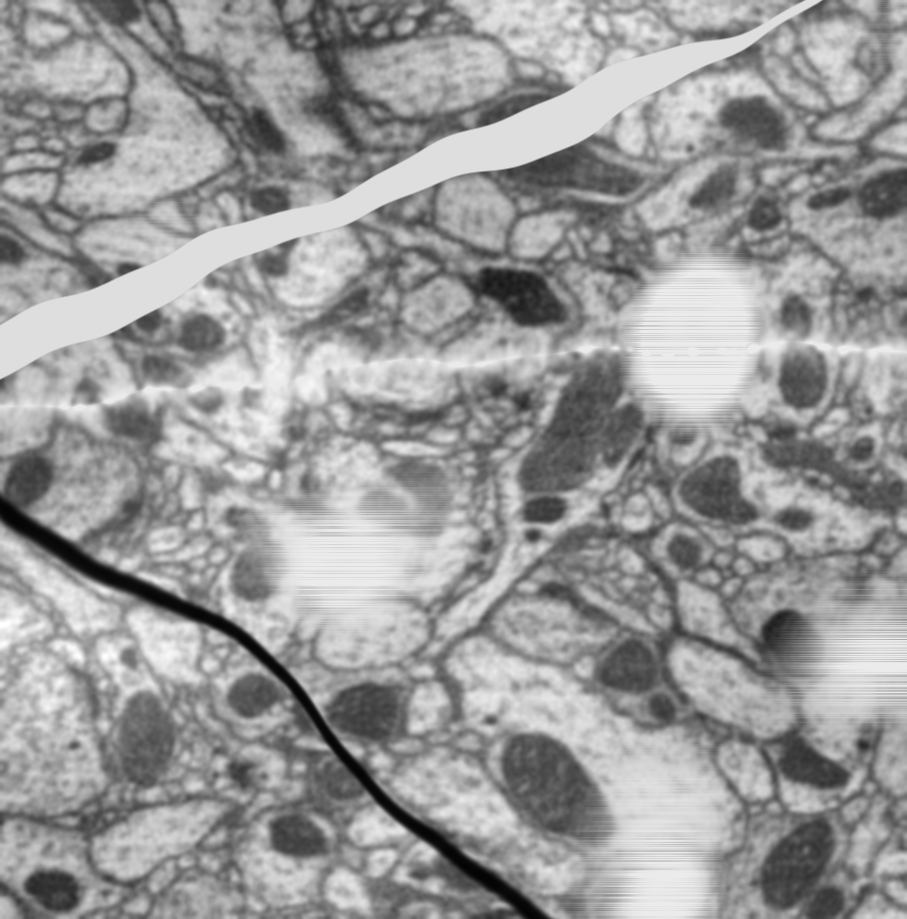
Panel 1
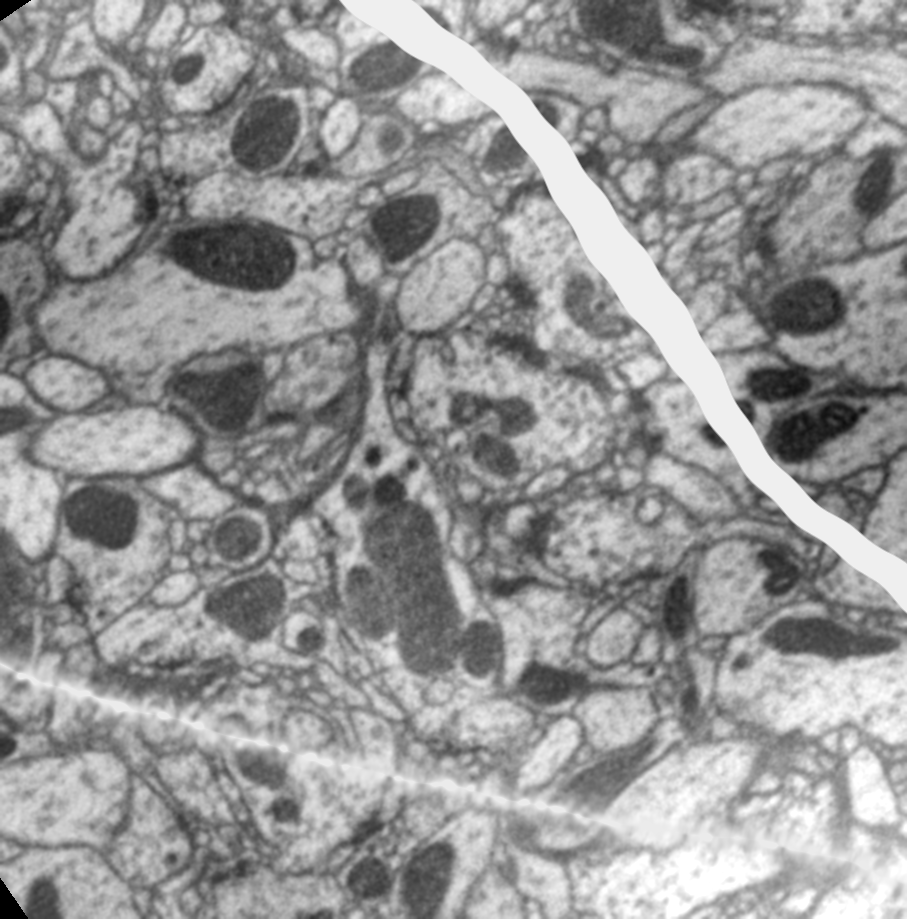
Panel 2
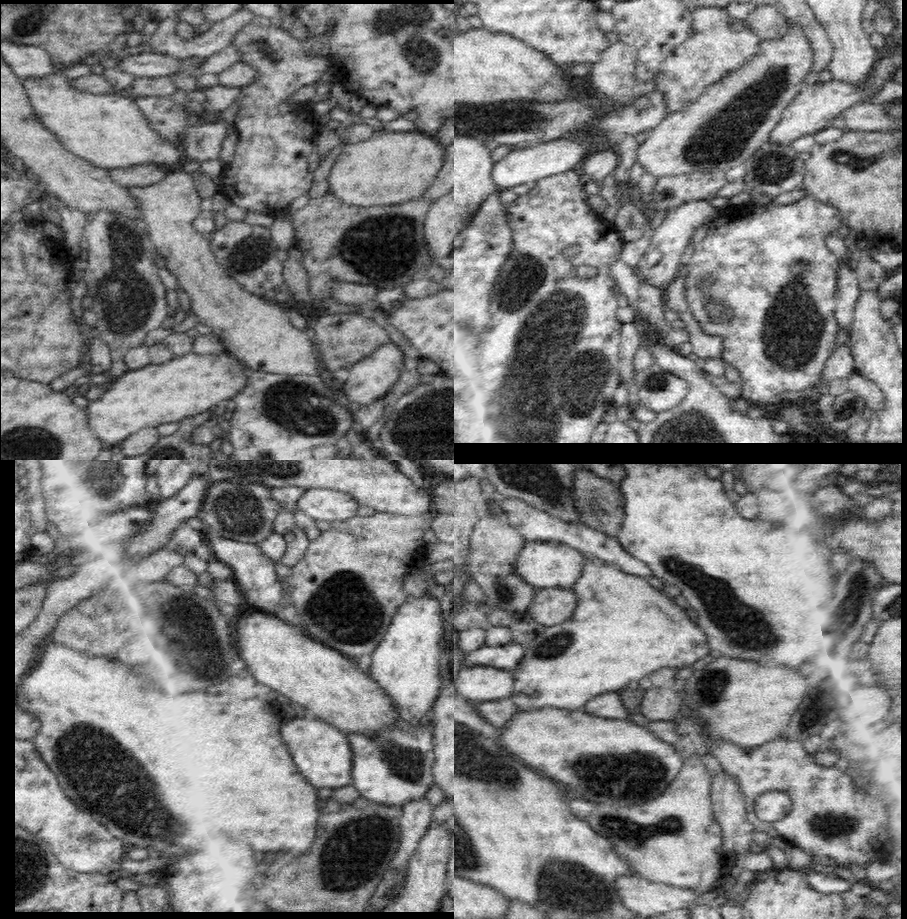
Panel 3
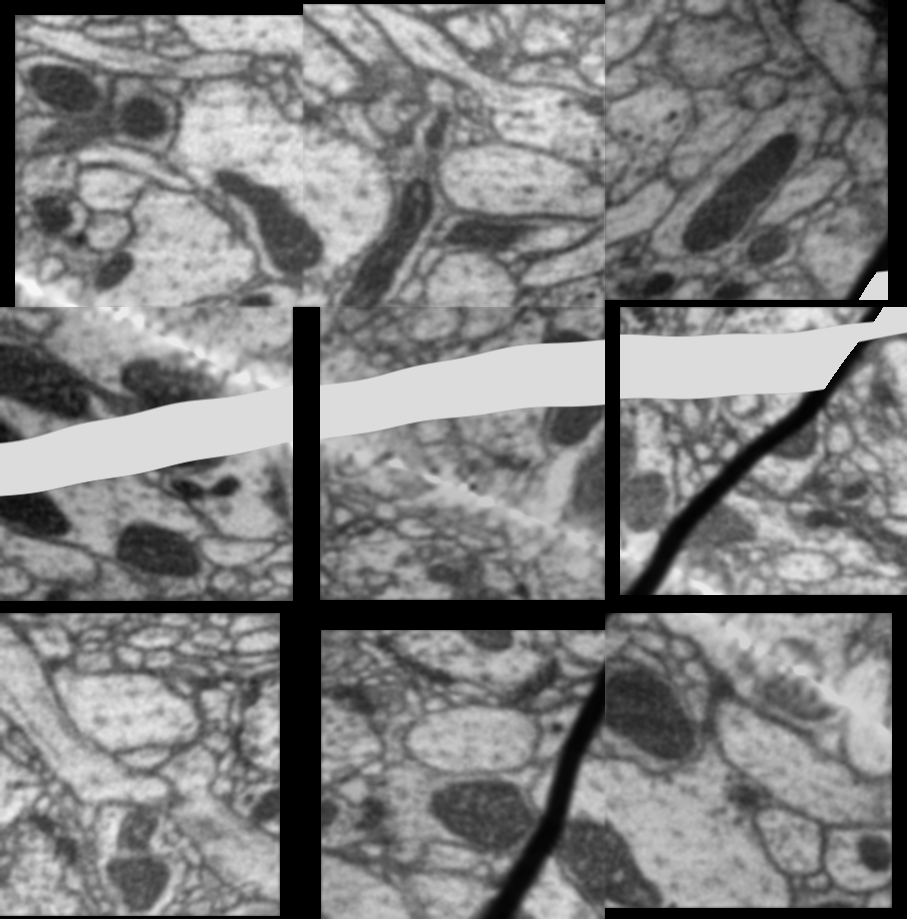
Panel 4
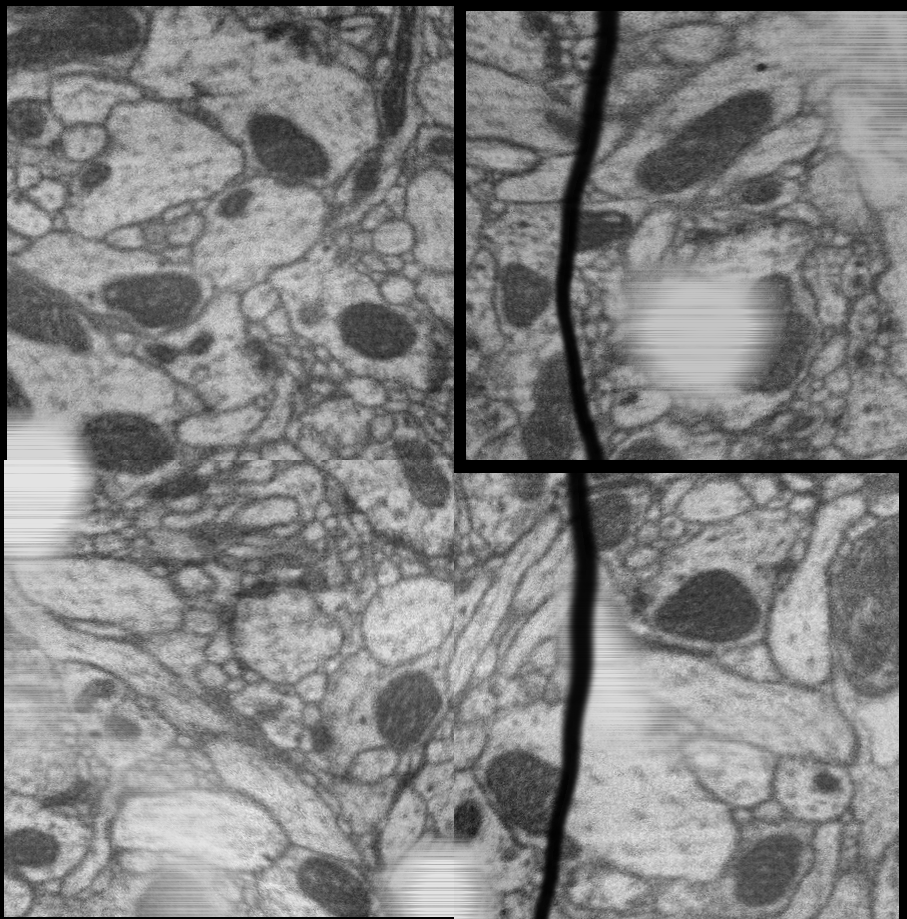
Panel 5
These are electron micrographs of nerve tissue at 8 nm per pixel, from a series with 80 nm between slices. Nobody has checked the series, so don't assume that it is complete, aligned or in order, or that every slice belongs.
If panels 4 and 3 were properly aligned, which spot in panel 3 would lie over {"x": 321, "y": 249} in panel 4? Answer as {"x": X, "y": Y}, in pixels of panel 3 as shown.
{"x": 789, "y": 643}

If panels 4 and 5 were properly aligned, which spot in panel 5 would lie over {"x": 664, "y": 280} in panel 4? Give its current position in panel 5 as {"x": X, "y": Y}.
{"x": 620, "y": 222}

